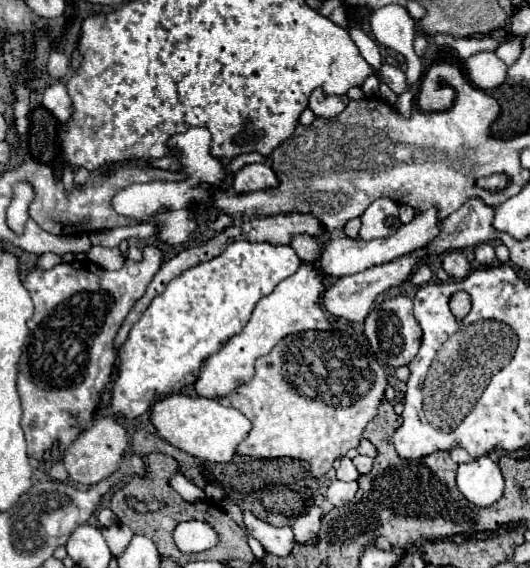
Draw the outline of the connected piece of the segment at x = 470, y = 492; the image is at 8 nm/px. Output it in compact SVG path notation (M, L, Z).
M490 456L458 464L458 490L476 506L492 506L504 492L504 478Z

